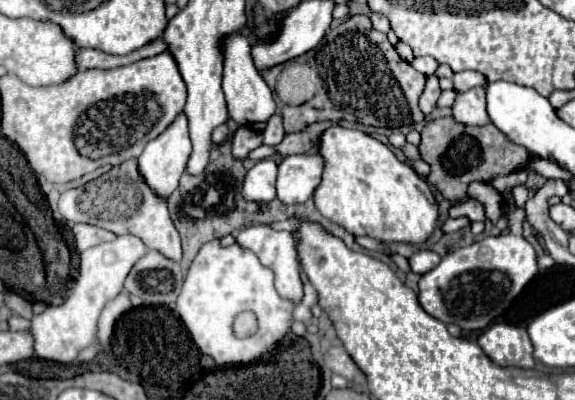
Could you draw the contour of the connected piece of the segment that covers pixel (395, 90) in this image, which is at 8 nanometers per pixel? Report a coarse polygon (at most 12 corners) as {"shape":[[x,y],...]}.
{"shape":[[367,16],[299,56],[317,94],[283,104],[285,132],[319,120],[423,122],[427,76]]}

